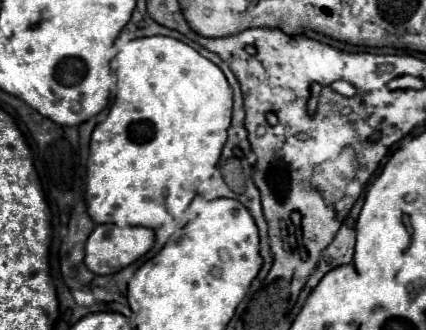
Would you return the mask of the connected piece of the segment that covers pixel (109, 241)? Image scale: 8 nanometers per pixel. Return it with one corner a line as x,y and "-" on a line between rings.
96,225
86,241
84,263
96,275
112,275
148,253
152,245
152,229

